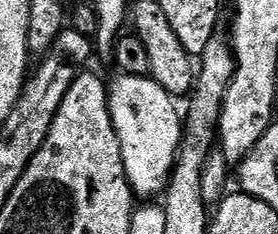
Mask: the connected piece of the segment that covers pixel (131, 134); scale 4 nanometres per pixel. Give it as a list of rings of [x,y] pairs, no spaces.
[[[125,75],[115,76],[115,81],[112,80],[108,85],[108,92],[110,95],[110,118],[114,124],[114,130],[118,136],[118,142],[120,143],[120,155],[122,156],[122,162],[124,163],[124,171],[126,172],[126,178],[130,184],[131,189],[135,194],[142,199],[154,199],[154,197],[163,192],[166,186],[170,184],[170,175],[174,171],[174,162],[178,159],[178,149],[182,146],[182,139],[184,136],[184,121],[180,116],[180,109],[177,109],[175,98],[171,97],[168,91],[164,91],[164,87],[160,87],[160,83],[156,83],[153,77],[128,77]]]

